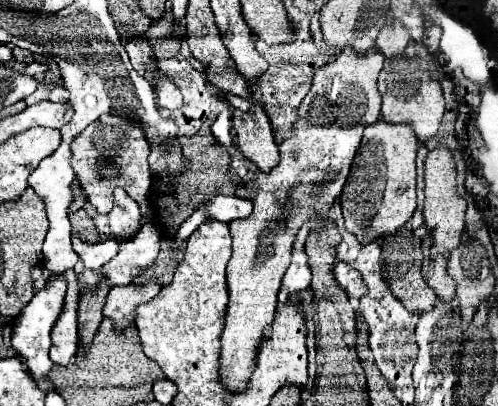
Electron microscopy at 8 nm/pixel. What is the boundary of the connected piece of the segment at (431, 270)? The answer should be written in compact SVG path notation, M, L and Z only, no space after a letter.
M425 236L421 246L423 246L423 254L425 254L421 274L427 282L427 286L437 294L439 302L451 302L455 298L455 286L453 286L453 280L447 276L447 270L445 270L447 268L447 258L443 254L437 256L437 258L429 256L431 236Z

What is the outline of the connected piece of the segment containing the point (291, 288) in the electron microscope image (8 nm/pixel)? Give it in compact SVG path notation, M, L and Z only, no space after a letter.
M293 250L293 258L291 258L291 264L289 264L287 272L283 274L281 286L287 288L289 296L293 296L293 294L301 292L303 288L309 288L309 282L311 282L311 270L307 266L305 252Z

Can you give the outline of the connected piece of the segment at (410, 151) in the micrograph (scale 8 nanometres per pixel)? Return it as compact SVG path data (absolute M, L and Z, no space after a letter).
M377 120L365 128L361 148L353 160L349 178L341 192L341 208L345 228L357 236L361 244L399 230L415 212L415 152L417 136L409 126L393 126Z

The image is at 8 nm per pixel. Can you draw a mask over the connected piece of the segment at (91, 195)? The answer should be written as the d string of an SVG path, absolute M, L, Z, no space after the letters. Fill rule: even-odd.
M105 116L93 124L89 124L79 136L71 142L71 164L75 170L75 176L87 196L87 202L97 210L97 214L109 214L113 208L113 190L123 188L131 198L139 198L139 204L149 204L149 190L151 190L151 174L147 166L149 156L149 142L143 136L143 130L129 120L123 120L119 116ZM99 158L111 158L113 164L121 168L121 174L99 178L97 176L97 160Z

